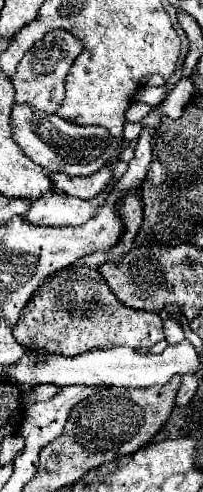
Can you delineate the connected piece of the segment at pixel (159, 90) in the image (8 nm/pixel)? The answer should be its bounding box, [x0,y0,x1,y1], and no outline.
[133,87,165,107]

